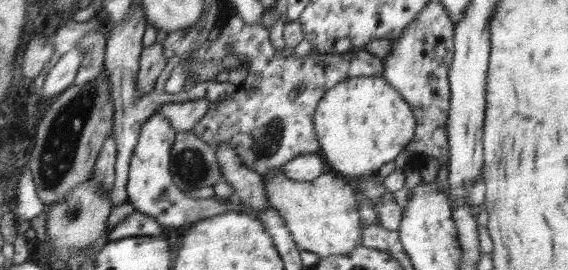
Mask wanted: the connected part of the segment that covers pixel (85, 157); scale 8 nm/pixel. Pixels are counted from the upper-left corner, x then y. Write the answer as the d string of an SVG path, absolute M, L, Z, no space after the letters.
M106 69L86 85L70 86L56 96L52 107L37 125L34 147L30 151L35 191L43 204L56 206L76 187L93 176L94 164L102 145L113 131L114 103L110 99Z

